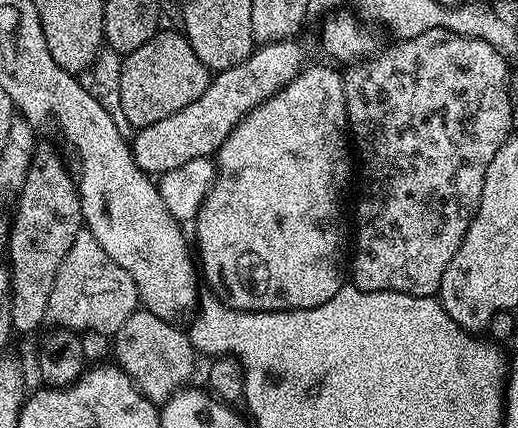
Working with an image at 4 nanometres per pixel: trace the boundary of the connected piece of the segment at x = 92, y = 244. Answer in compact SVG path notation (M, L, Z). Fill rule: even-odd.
M80 231L66 258L62 258L62 266L58 266L54 290L50 290L47 319L53 320L53 325L70 328L77 334L86 331L114 334L130 314L138 311L139 304L140 295L134 286L134 278L130 278L130 274L126 274L126 270L98 246L94 234Z

